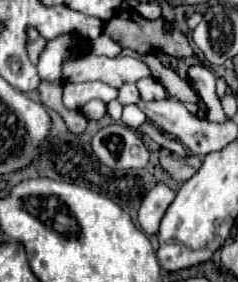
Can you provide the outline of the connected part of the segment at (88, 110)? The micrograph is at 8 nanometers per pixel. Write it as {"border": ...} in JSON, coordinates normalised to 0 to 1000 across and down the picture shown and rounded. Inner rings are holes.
{"border":[[[387,351],[370,358],[353,379],[345,379],[345,401],[370,415],[370,422],[420,422],[445,408],[445,365],[420,358],[420,351]]]}

